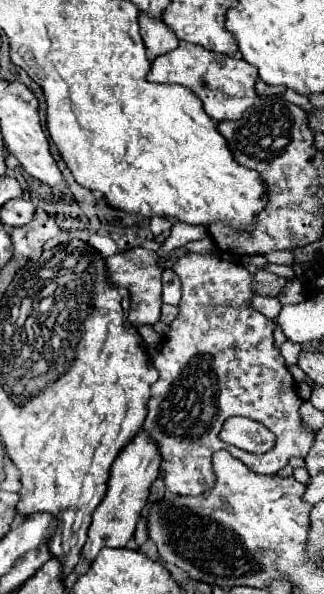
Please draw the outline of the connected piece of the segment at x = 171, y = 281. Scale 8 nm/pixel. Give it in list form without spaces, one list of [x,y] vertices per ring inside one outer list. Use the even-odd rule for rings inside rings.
[[[165,269],[161,281],[163,281],[163,303],[177,305],[179,299],[181,299],[181,285],[179,285],[179,279],[175,277],[175,273],[173,273],[171,269]]]

